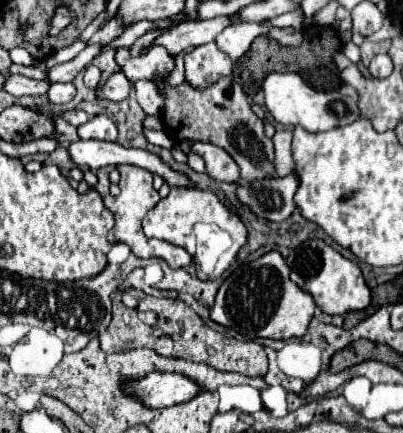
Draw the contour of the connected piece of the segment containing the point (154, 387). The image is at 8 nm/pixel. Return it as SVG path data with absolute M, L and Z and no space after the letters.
M153 371L139 379L127 377L121 383L121 391L125 395L135 397L141 405L149 409L161 409L161 407L171 407L177 403L191 401L203 391L203 387L181 373Z

